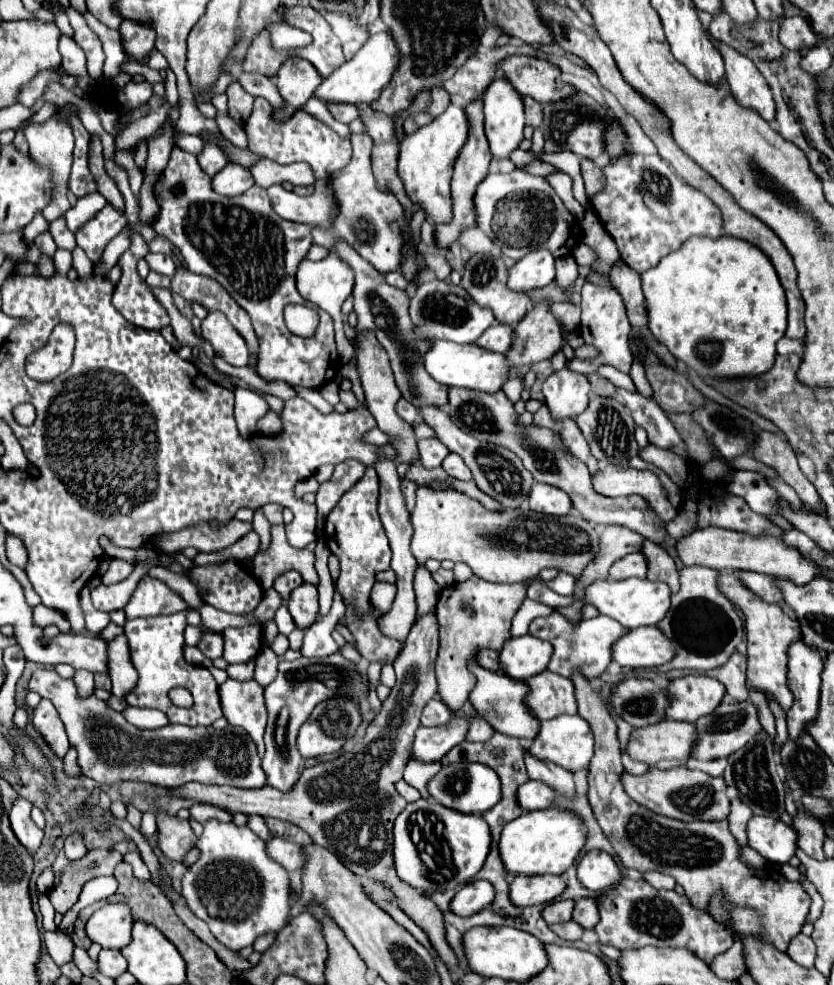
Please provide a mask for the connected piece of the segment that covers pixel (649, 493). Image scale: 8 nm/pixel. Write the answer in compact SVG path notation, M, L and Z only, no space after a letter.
M606 466L600 470L592 484L596 492L604 496L630 496L640 494L644 496L652 510L664 520L670 522L676 516L676 508L668 500L668 492L664 490L660 478L650 470L634 470L630 466Z

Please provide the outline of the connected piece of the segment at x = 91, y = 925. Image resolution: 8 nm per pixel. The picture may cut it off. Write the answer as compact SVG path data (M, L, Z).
M104 904L96 910L88 924L86 932L92 942L102 944L102 948L124 948L132 938L132 912L128 904Z

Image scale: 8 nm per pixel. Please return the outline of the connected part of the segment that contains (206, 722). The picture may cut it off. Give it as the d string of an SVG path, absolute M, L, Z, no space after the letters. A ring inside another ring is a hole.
M176 612L176 614L168 614L168 616L154 616L154 618L136 618L136 620L128 620L124 626L124 632L128 636L128 644L130 644L130 656L132 656L132 664L138 670L140 678L136 688L126 696L130 706L138 706L138 708L156 708L162 710L168 718L170 724L188 724L188 726L210 726L214 720L218 720L222 716L222 708L220 708L220 696L218 696L218 684L212 678L210 672L206 672L204 666L194 666L188 664L182 656L184 652L184 630L186 630L188 622L186 622L186 612ZM176 686L184 686L192 692L194 696L194 706L190 708L178 708L170 702L168 692Z

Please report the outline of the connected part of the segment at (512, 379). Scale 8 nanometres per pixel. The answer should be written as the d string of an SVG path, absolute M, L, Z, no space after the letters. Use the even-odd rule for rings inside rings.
M511 374L502 390L512 402L518 402L521 399L521 392L523 390L523 379L517 374Z

